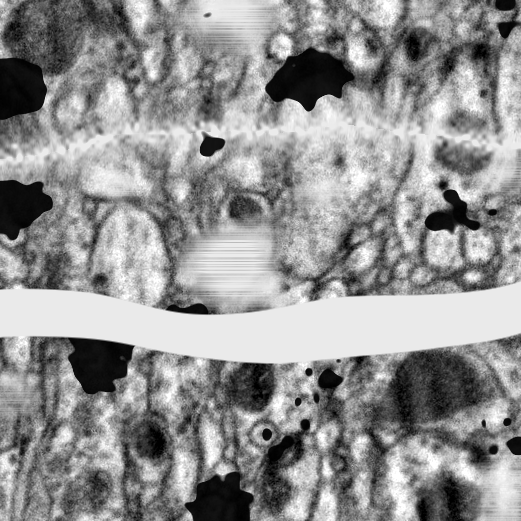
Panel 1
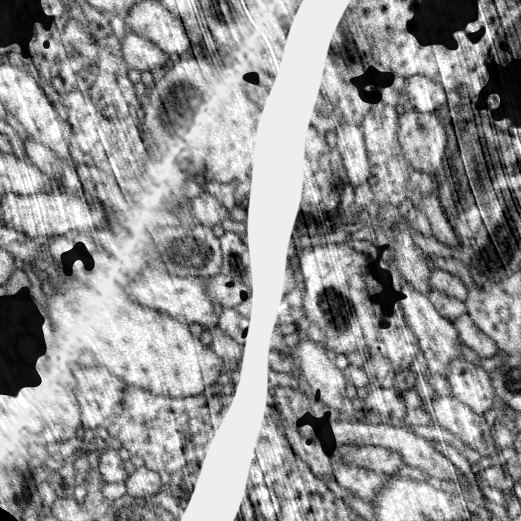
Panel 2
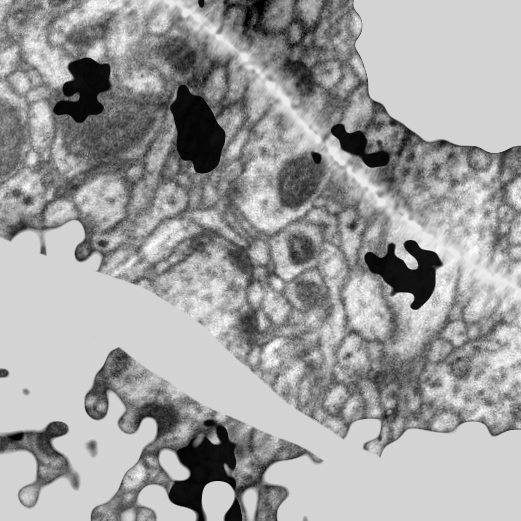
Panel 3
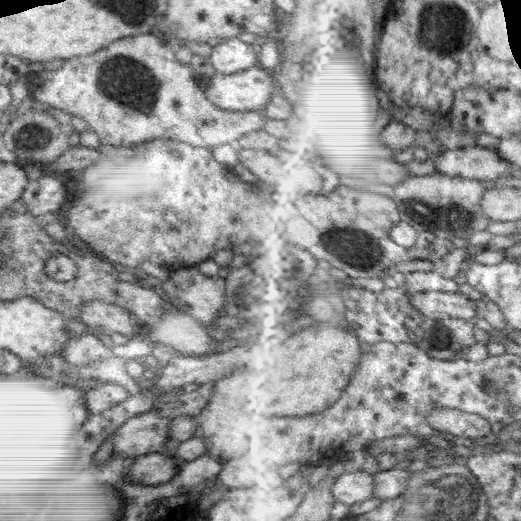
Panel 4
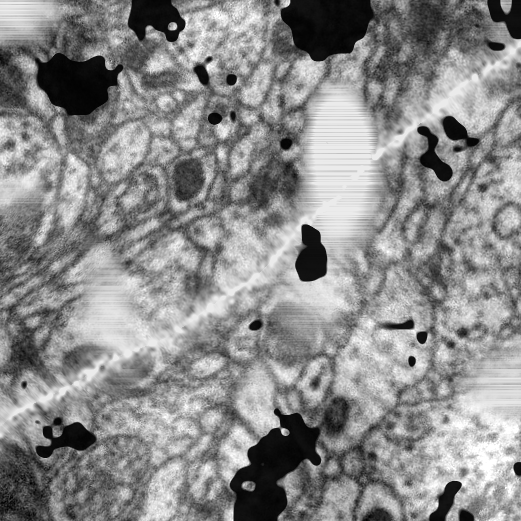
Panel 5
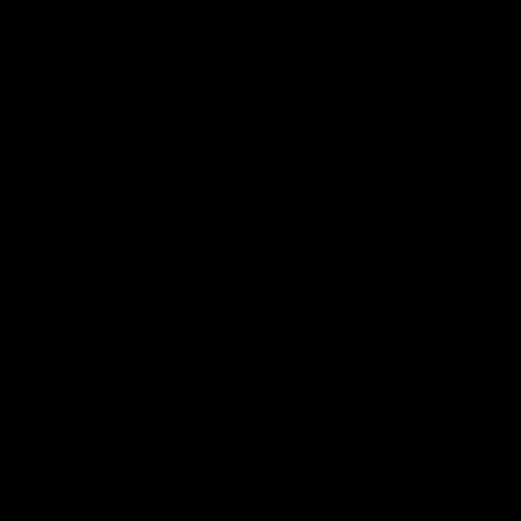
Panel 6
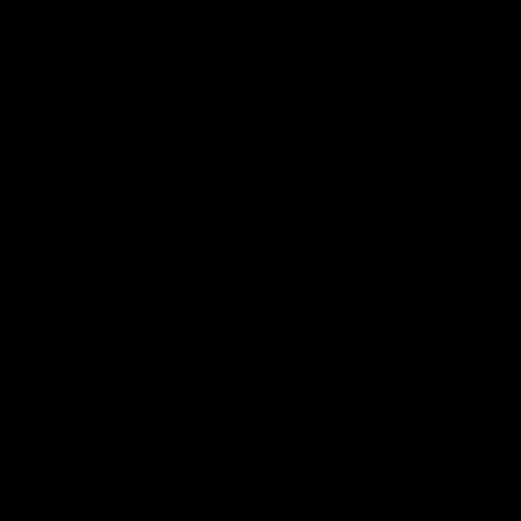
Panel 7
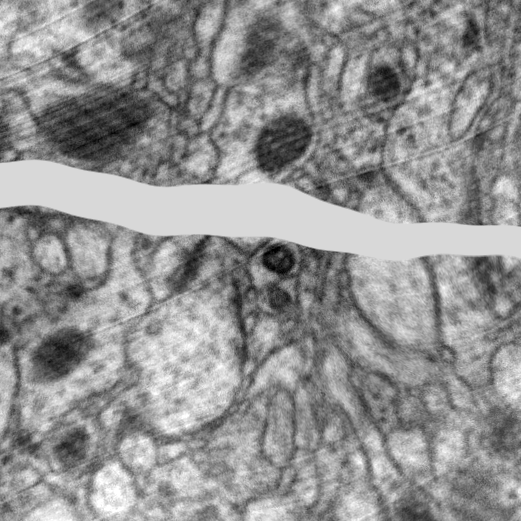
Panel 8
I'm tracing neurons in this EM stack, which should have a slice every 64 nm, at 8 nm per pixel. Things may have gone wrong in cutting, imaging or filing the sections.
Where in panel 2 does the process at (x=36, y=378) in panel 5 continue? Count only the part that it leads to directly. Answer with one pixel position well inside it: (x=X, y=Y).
(x=146, y=19)

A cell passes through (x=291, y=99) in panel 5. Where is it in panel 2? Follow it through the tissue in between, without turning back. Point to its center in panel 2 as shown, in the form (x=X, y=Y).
(x=471, y=388)

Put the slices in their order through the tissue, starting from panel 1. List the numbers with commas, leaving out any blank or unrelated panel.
1, 4, 8, 3, 2, 5

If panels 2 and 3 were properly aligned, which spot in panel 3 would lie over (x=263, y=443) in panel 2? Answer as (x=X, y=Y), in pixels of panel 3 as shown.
(x=432, y=157)

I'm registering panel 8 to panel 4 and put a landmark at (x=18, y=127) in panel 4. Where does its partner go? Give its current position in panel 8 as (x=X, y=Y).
(x=59, y=464)

